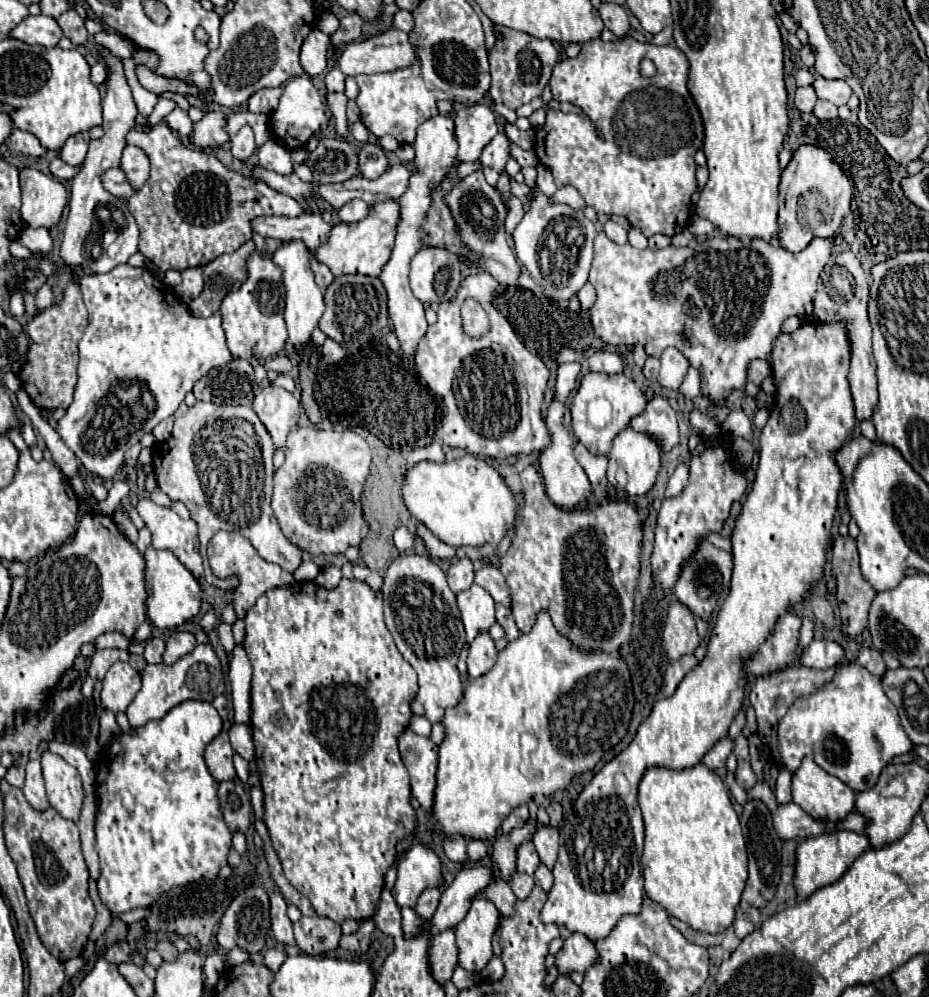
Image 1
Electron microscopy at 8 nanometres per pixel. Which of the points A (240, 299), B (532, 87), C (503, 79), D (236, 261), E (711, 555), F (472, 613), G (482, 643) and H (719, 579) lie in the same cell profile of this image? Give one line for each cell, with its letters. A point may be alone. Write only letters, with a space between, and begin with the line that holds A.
A
B C
D
E H
F
G

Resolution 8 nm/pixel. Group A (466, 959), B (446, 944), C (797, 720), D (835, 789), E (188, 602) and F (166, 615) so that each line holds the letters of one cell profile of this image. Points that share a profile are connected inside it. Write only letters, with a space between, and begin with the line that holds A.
A
B
C
D
E F

